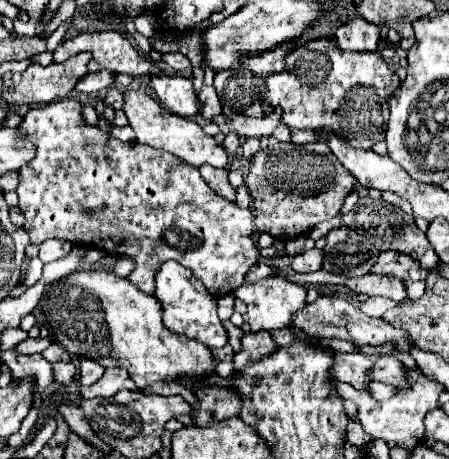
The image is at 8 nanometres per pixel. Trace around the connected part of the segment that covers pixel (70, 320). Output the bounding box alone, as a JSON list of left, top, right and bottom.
[38,269,216,391]

